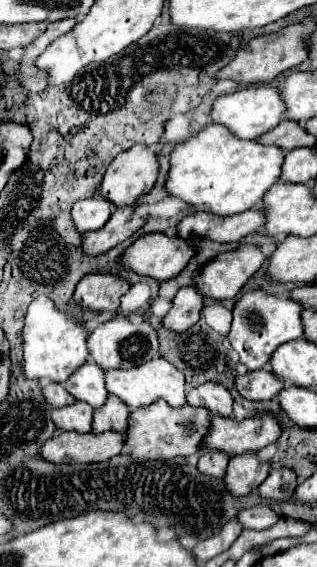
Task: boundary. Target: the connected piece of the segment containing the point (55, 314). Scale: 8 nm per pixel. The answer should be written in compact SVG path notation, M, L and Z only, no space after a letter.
M44 295L36 297L28 307L24 329L22 329L24 375L36 381L46 379L46 381L64 383L78 367L82 367L88 361L86 337L88 337L88 329L82 323L58 311L48 297Z

